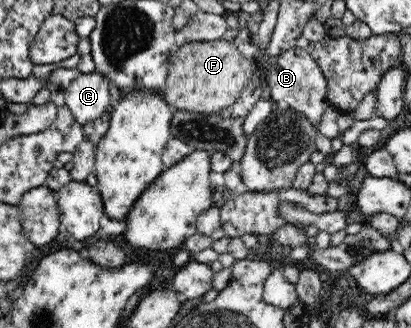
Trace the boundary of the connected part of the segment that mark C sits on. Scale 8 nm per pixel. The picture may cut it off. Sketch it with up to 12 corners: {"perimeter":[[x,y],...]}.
{"perimeter":[[81,73],[64,101],[79,124],[111,108],[109,80]]}

